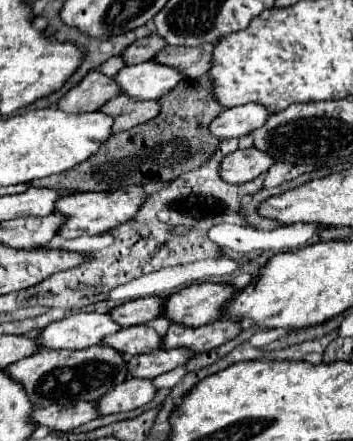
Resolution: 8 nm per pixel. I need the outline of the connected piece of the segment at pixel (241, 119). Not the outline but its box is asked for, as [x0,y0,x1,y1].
[210,103,268,139]

